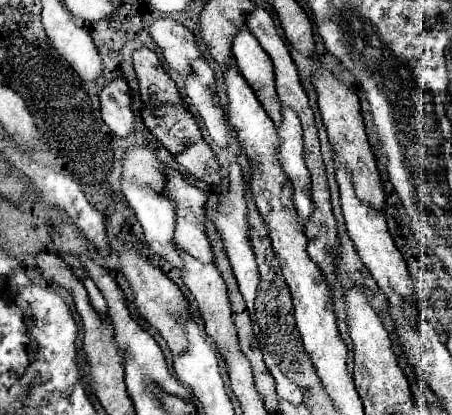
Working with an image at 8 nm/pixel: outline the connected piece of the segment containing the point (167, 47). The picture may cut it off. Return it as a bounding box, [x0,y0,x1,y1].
[149,18,201,74]

